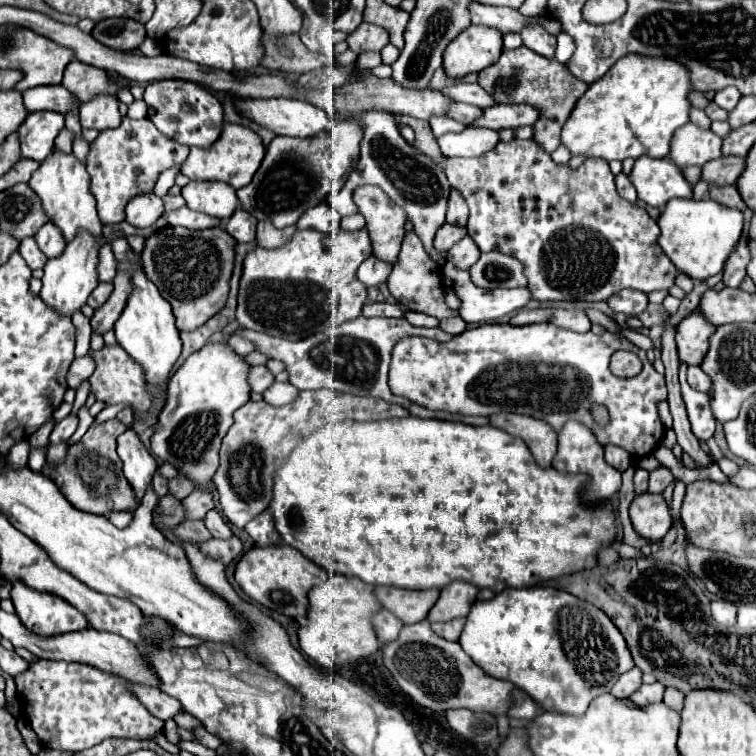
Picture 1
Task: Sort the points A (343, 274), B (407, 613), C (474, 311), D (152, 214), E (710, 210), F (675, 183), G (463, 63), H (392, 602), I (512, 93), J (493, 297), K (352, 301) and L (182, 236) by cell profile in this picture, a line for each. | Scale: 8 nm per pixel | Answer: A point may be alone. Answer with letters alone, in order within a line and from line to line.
A K
B H
C J
D
E
F
G
I
L

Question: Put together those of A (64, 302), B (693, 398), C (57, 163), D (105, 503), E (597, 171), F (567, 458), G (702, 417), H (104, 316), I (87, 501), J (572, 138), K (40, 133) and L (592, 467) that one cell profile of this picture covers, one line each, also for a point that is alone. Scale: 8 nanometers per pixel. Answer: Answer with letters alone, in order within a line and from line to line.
A
B G
C
D I
E
F L
H
J
K

